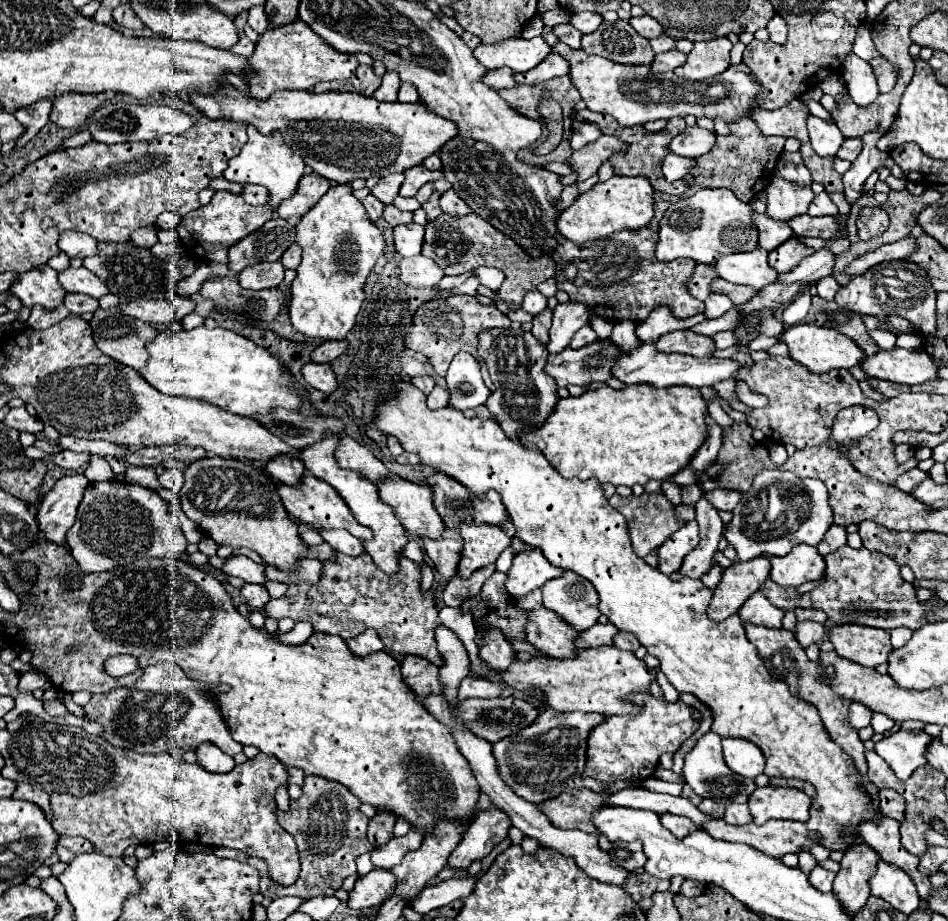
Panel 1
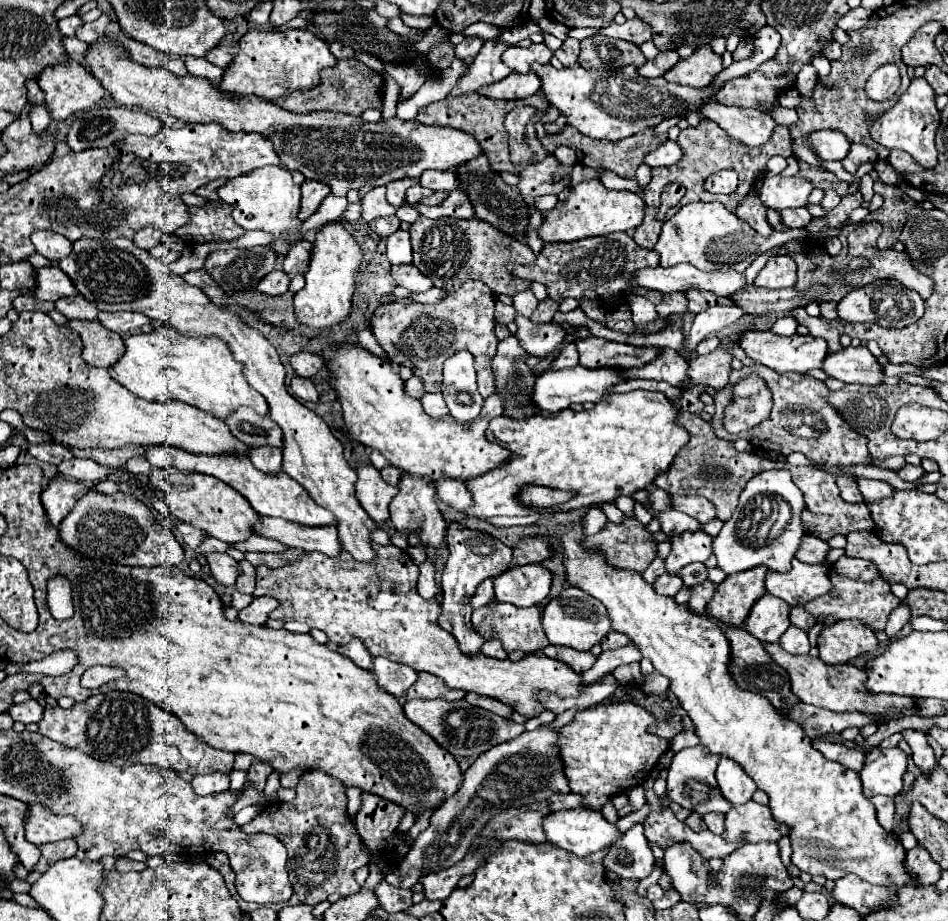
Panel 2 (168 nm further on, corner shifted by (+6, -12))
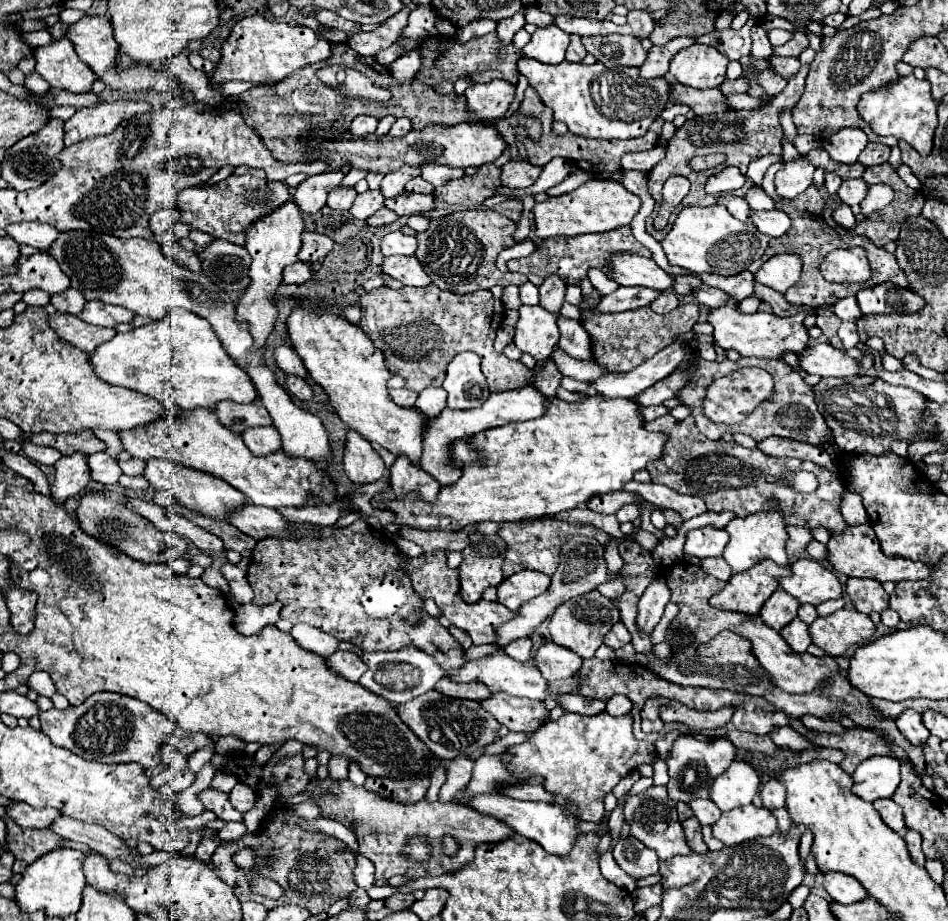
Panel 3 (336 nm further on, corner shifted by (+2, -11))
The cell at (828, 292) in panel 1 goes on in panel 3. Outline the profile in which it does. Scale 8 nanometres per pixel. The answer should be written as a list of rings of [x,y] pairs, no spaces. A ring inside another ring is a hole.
[[[843,297],[833,305],[833,313],[843,321],[857,321],[861,317],[855,297]]]

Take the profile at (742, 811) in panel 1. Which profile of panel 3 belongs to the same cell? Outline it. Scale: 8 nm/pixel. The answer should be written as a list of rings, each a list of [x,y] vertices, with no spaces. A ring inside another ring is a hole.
[[[693,799],[687,803],[693,811],[693,815],[699,819],[701,825],[711,825],[715,823],[715,819],[719,819],[721,811],[719,807],[715,807],[715,803],[711,803],[709,799]]]

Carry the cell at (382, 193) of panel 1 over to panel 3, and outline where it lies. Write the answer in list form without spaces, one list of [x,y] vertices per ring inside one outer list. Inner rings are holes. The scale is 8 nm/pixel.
[[[365,191],[361,195],[355,197],[349,213],[359,219],[359,221],[365,221],[367,217],[371,217],[375,211],[379,211],[383,207],[383,195],[379,191]]]

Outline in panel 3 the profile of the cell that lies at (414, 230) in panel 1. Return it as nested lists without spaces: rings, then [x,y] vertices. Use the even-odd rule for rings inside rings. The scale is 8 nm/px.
[[[401,231],[387,233],[381,239],[381,253],[385,257],[389,257],[389,255],[413,255],[415,251],[417,251],[417,239],[403,235]]]

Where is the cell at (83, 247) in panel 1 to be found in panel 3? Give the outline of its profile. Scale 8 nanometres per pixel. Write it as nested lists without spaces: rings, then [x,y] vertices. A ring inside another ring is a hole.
[[[13,223],[5,231],[13,241],[31,245],[41,251],[45,251],[51,245],[51,241],[57,239],[59,235],[51,225],[43,225],[43,223]]]

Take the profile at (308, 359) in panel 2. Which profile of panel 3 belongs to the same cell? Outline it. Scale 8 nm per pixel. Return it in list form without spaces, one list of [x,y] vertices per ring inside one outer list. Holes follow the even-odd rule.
[[[289,345],[277,347],[273,355],[275,355],[275,363],[277,363],[277,367],[279,367],[283,373],[287,373],[287,375],[295,375],[295,377],[301,377],[301,379],[309,379],[307,369],[303,367],[299,355],[295,355],[295,351],[293,351]]]

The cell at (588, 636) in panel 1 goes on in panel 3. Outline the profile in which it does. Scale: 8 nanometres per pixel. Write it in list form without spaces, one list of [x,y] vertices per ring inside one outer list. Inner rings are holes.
[[[545,643],[537,649],[535,663],[547,681],[555,681],[573,677],[575,671],[579,671],[583,659],[579,659],[579,655],[569,653],[567,649],[555,643]]]

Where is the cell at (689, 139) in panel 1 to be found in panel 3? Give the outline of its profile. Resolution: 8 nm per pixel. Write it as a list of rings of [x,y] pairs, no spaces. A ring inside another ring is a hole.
[[[665,145],[655,147],[651,151],[643,151],[643,153],[627,153],[621,159],[621,167],[627,171],[635,169],[641,173],[649,173],[651,167],[655,167],[655,163],[659,163],[659,159],[663,159],[663,151],[665,151]]]

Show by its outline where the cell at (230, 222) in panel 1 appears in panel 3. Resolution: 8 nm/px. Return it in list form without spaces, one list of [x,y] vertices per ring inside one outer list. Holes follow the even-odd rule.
[[[231,175],[217,185],[209,185],[203,189],[183,189],[179,193],[179,209],[181,223],[187,223],[191,229],[199,229],[211,237],[231,241],[235,245],[245,245],[245,231],[257,219],[269,215],[275,205],[283,205],[291,199],[291,189],[283,181],[271,179],[255,179],[251,175]]]

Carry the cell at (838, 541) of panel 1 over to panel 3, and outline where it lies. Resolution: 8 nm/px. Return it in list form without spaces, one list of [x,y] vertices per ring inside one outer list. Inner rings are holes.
[[[787,525],[787,555],[789,557],[807,557],[807,543],[811,541],[811,533],[807,527],[795,527]]]

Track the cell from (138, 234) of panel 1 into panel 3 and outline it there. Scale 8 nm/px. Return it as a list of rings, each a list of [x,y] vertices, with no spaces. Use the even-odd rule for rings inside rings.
[[[169,207],[169,209],[157,211],[155,215],[151,215],[151,231],[155,235],[167,231],[169,227],[173,227],[179,221],[179,217],[181,217],[181,213],[179,213],[177,207]]]

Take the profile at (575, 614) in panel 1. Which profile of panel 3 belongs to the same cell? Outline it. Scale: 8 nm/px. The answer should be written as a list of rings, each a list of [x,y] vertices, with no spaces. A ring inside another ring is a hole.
[[[589,591],[587,595],[575,597],[575,599],[563,603],[563,605],[559,605],[557,611],[553,613],[551,621],[549,621],[549,631],[551,631],[553,643],[577,653],[583,659],[589,659],[603,645],[605,633],[619,619],[621,619],[621,615],[619,615],[619,607],[615,605],[615,601],[603,597],[599,591]]]

